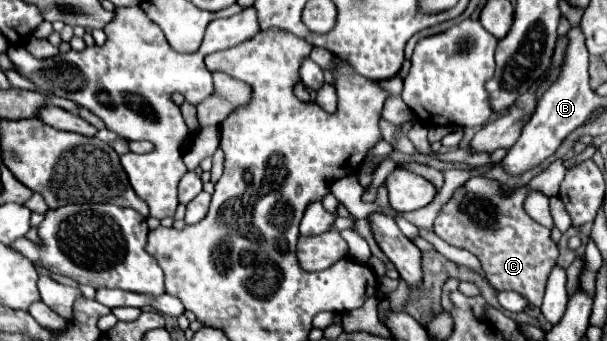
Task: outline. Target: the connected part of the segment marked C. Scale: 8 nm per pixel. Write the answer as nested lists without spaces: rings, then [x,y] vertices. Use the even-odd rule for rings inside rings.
[[[470,178],[442,208],[434,232],[448,244],[478,256],[488,282],[496,290],[514,290],[526,296],[532,306],[540,306],[548,274],[558,258],[558,246],[550,238],[550,230],[526,214],[524,196],[526,188],[502,196],[498,182]]]

